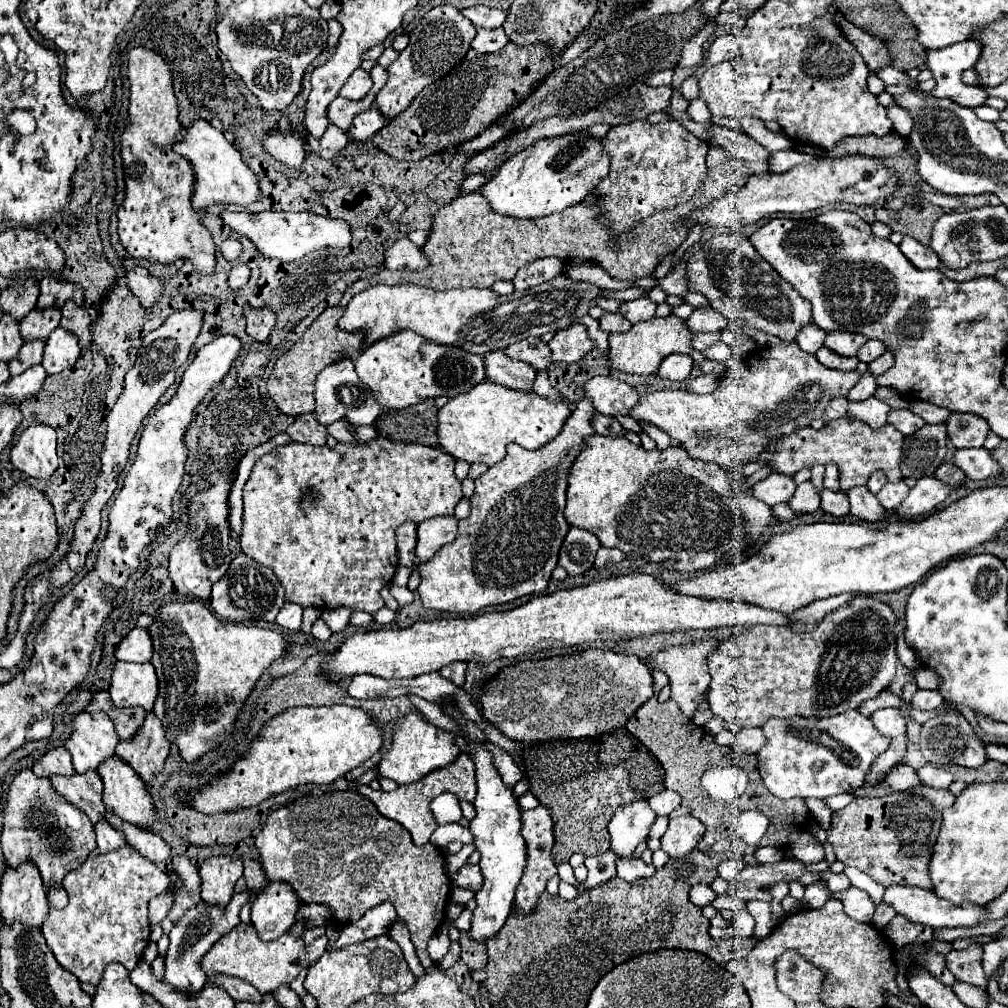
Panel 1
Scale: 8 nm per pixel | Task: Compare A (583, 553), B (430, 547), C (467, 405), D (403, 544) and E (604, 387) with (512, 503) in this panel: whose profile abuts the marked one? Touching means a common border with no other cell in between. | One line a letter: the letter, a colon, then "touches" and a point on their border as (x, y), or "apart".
A: touches (561, 545)
B: touches (444, 544)
C: touches (534, 448)
D: touches (418, 578)
E: touches (592, 403)

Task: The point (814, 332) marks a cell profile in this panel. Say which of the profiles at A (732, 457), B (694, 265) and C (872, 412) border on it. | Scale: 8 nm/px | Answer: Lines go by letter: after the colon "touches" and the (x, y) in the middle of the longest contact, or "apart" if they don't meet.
A: touches (803, 350)
B: touches (800, 328)
C: apart

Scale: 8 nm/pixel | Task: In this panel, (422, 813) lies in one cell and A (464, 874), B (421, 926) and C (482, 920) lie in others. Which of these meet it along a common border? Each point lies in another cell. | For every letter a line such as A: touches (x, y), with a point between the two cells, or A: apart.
A: apart
B: touches (389, 818)
C: touches (474, 775)

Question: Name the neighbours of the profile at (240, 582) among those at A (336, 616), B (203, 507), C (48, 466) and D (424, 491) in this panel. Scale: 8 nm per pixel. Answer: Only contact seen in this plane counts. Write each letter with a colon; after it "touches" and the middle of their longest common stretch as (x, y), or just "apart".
A: apart
B: touches (220, 578)
C: apart
D: touches (269, 568)

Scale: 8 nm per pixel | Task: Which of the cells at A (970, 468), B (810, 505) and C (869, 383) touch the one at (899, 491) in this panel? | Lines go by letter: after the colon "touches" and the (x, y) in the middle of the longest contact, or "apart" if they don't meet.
A: apart
B: apart
C: apart

